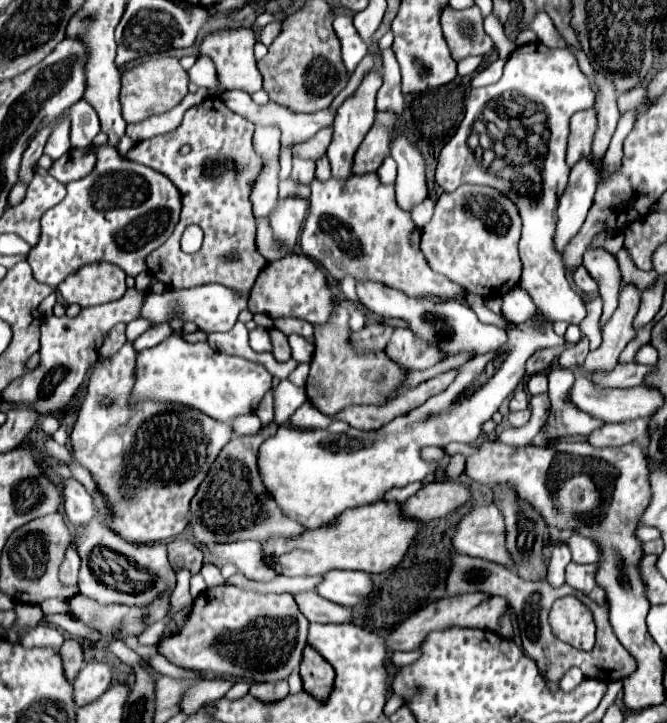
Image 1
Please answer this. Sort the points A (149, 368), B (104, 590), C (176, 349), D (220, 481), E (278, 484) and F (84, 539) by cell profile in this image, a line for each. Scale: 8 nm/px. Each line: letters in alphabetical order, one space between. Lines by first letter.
A C
B F
D
E

